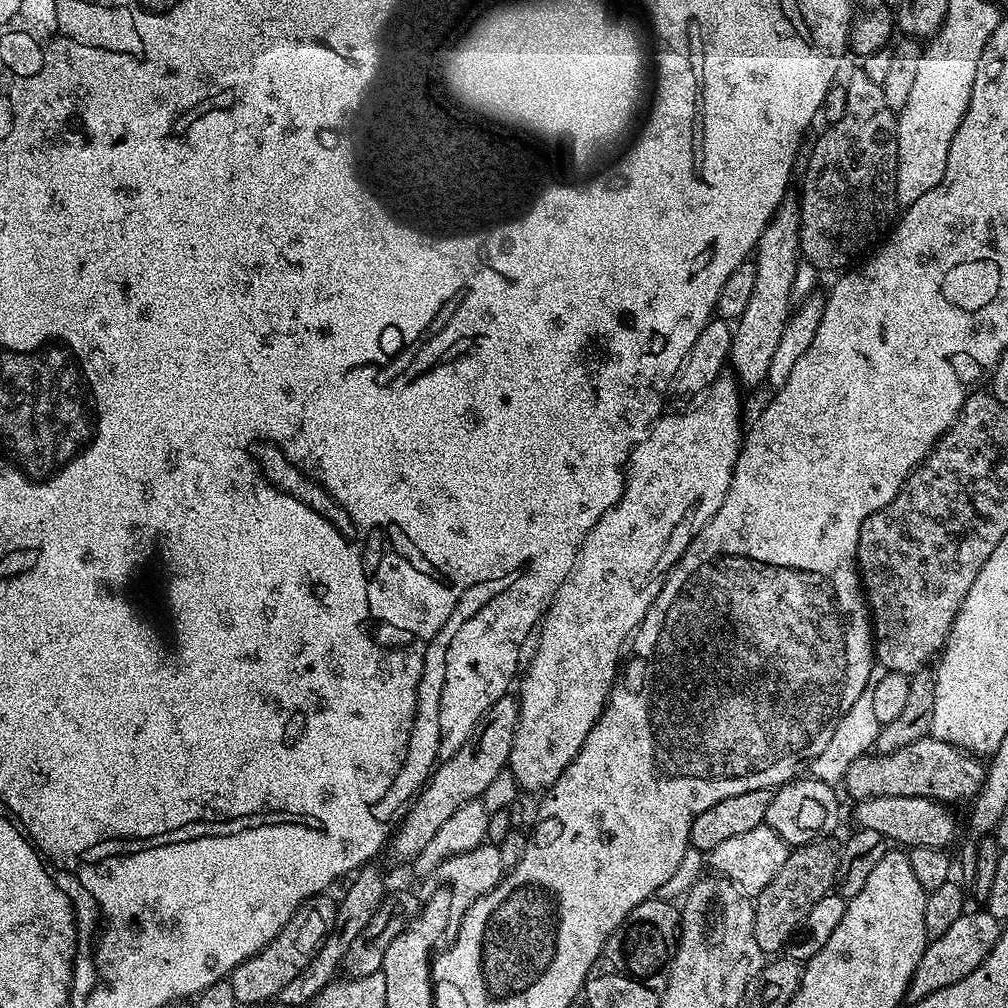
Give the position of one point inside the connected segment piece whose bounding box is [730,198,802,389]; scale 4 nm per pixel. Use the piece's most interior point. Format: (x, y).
(756, 335)

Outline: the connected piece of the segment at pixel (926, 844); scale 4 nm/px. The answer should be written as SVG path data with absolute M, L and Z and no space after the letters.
M875 796L855 801L854 807L857 829L878 830L878 834L896 846L948 850L956 840L956 816L947 803L939 800L921 796Z

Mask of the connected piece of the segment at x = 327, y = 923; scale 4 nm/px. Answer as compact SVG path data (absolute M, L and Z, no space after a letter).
M328 894L311 896L261 952L254 954L233 970L230 979L237 1005L256 1004L259 1000L275 1001L282 986L288 985L316 957L318 950L324 945L324 939L334 926L337 901L331 900L330 897Z

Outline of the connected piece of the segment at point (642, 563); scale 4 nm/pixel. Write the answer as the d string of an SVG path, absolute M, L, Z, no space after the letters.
M721 374L713 382L703 399L699 401L701 404L697 408L692 408L689 412L676 412L673 416L668 416L668 414L661 415L660 419L649 430L648 436L628 455L624 492L620 495L620 500L616 503L616 506L606 514L602 514L600 521L592 527L590 534L582 542L580 552L576 555L576 561L570 570L570 574L554 594L552 603L549 604L547 612L544 613L538 625L540 641L536 644L536 653L533 654L532 661L528 664L528 673L525 674L524 681L522 681L523 676L519 681L519 684L521 683L520 692L518 691L520 717L516 723L516 745L510 750L507 767L507 771L511 772L512 777L516 779L517 789L524 791L525 788L528 792L543 793L552 787L552 783L562 774L562 770L566 770L566 766L570 766L570 762L586 742L590 730L600 720L600 715L604 712L604 705L608 703L608 698L612 694L612 689L618 679L618 669L622 664L620 651L623 648L625 651L630 637L639 628L641 622L644 621L644 615L650 610L654 598L658 598L660 588L664 585L668 573L680 561L680 556L688 549L690 542L696 537L696 533L702 530L702 526L706 526L710 522L710 518L716 513L718 506L722 506L732 481L732 471L736 468L736 459L740 453L740 445L742 443L739 391L741 392L741 389L731 375Z

